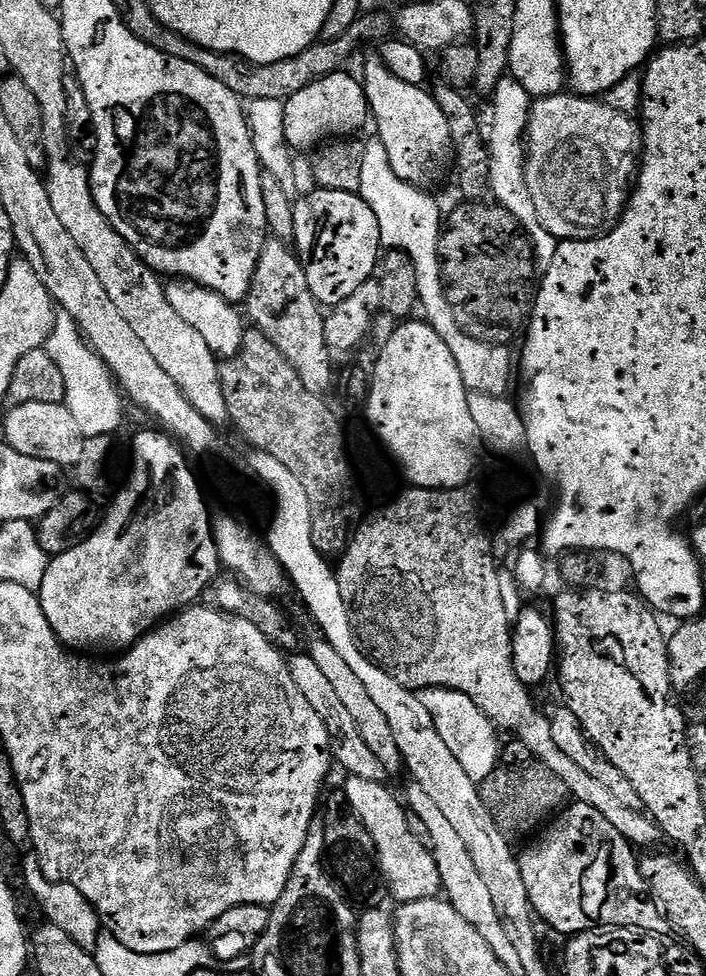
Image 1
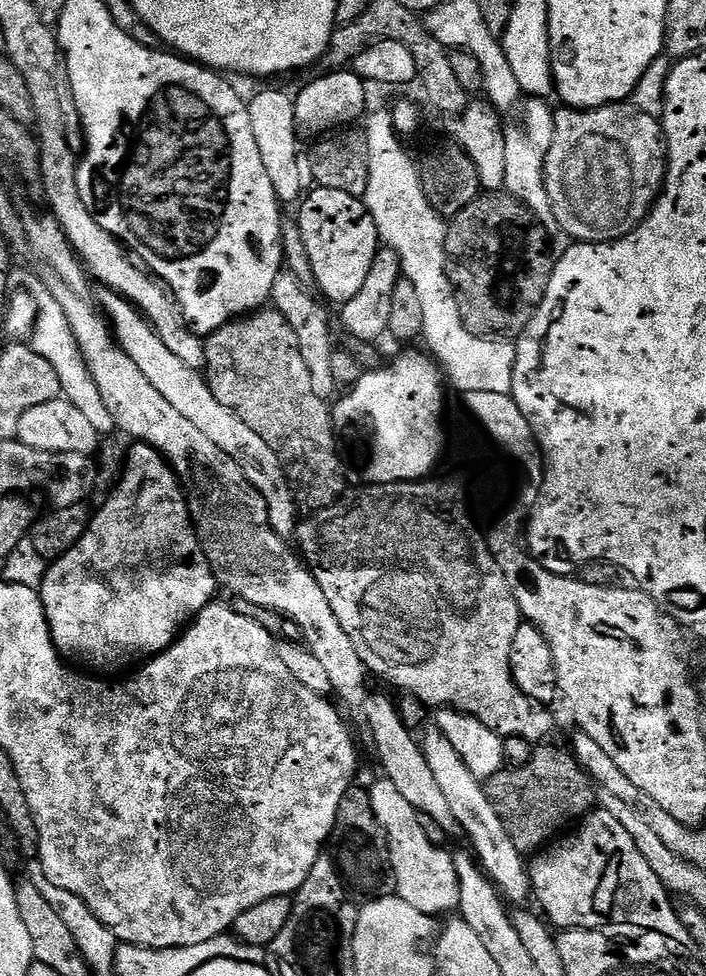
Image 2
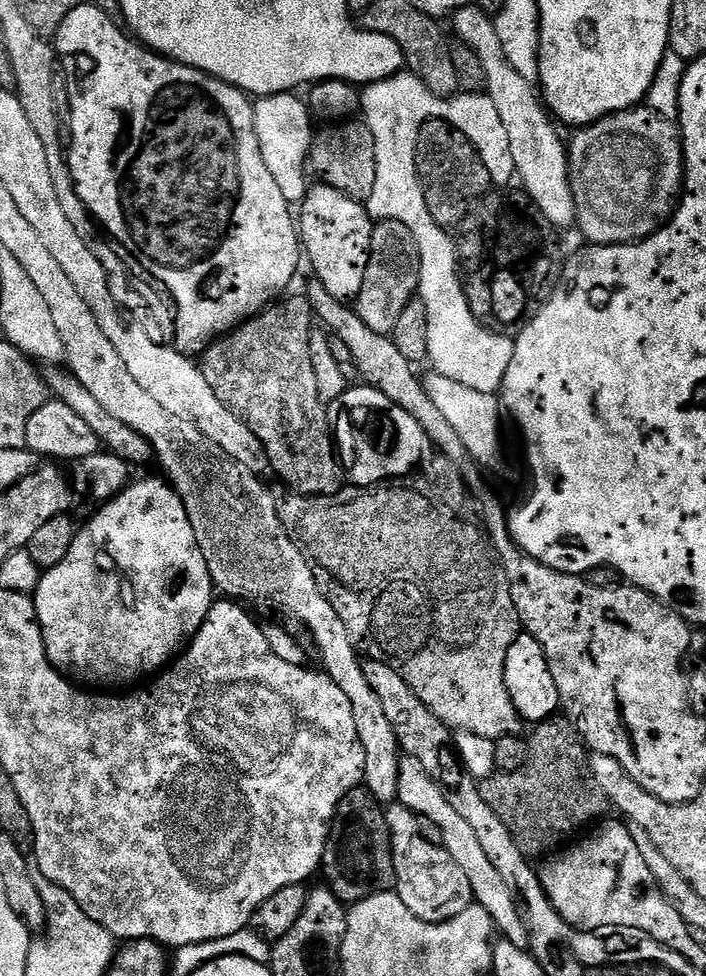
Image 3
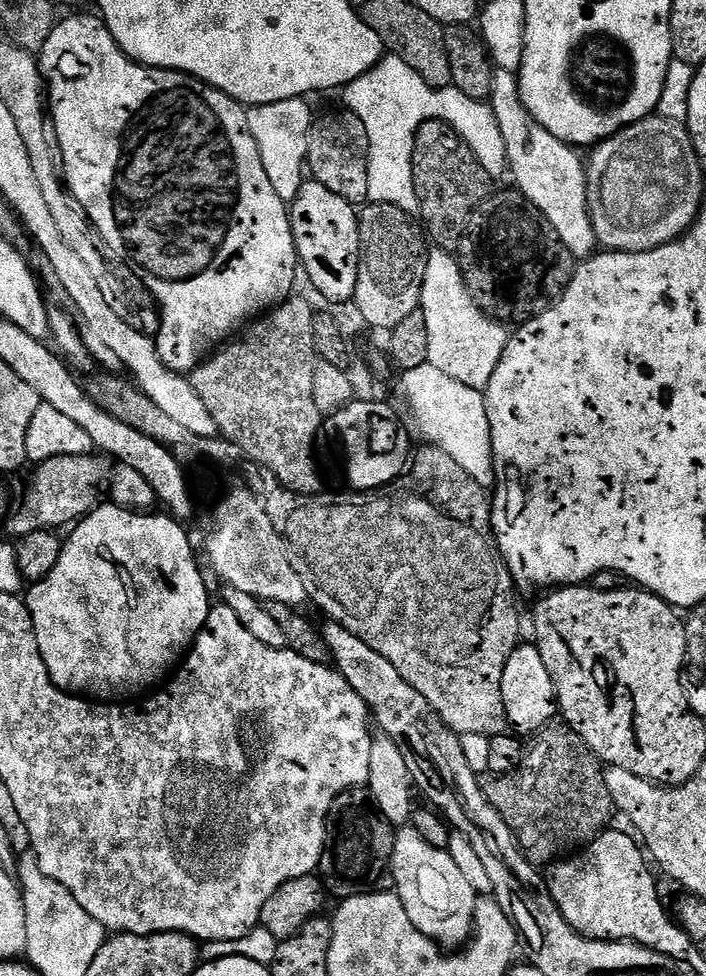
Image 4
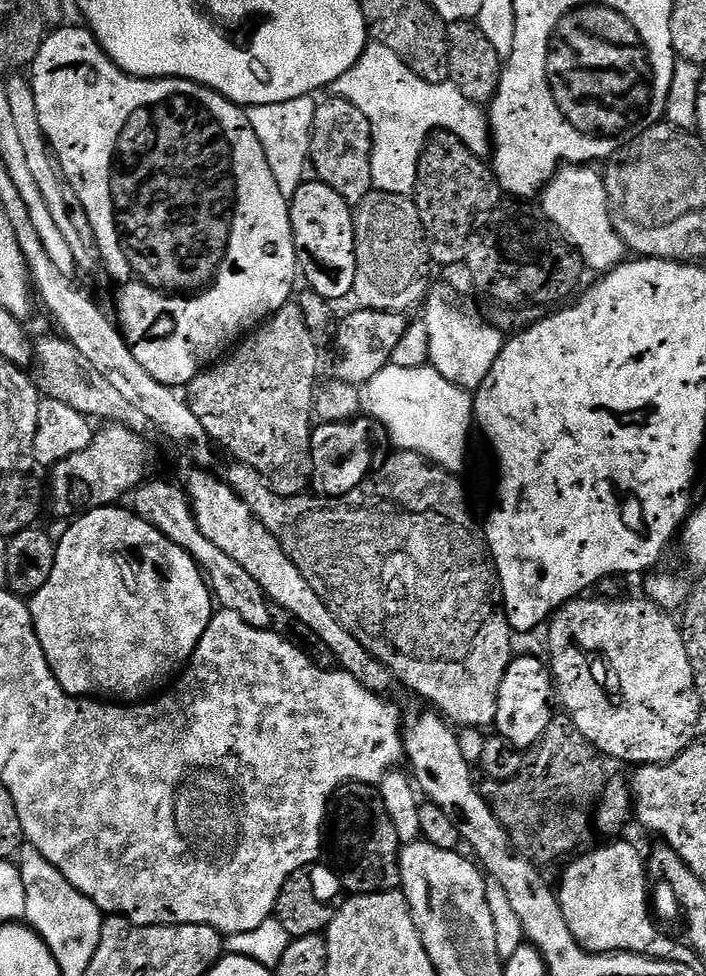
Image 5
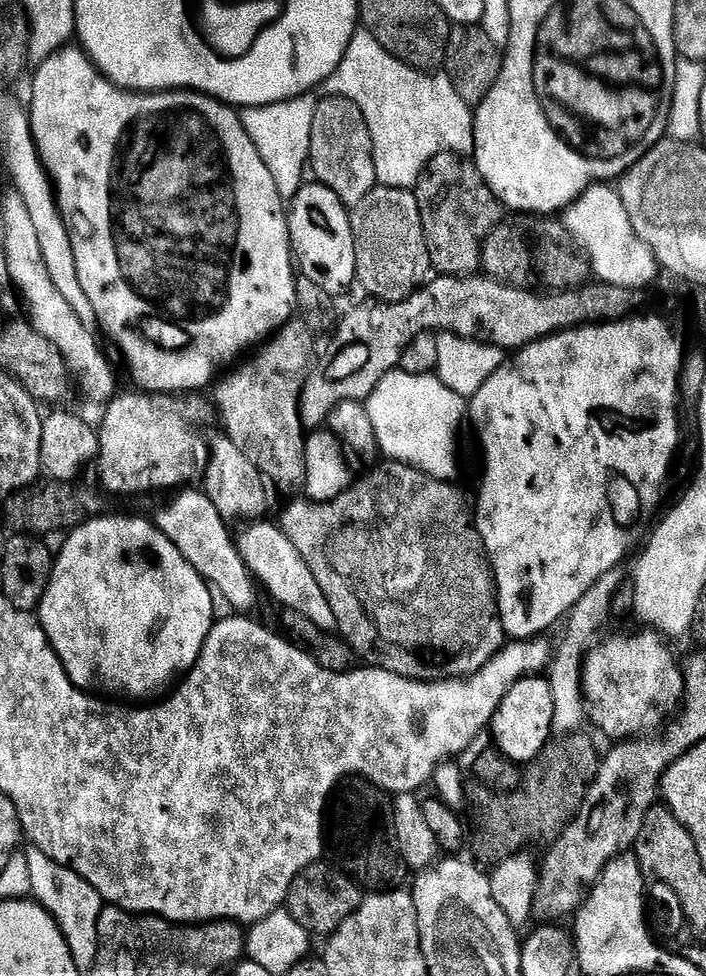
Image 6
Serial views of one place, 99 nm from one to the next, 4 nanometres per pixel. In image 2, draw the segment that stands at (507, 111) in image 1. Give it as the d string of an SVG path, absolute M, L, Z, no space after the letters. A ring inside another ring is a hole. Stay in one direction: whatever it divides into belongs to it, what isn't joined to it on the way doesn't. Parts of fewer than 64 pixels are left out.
M529 97L522 106L524 114L521 124L505 129L505 191L512 196L518 197L532 213L537 223L543 228L557 235L559 228L557 218L554 216L554 208L550 204L549 194L546 193L544 180L544 164L546 154L549 153L550 145L554 140L555 109L543 97Z

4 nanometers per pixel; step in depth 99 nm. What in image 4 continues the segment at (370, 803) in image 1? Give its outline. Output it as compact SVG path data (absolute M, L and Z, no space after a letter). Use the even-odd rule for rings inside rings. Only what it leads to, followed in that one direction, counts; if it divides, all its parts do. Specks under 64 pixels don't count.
M404 826L396 832L391 865L394 891L406 914L410 914L410 922L445 949L459 949L472 935L478 893L466 882L454 858L450 858L447 850L422 842L422 834Z

